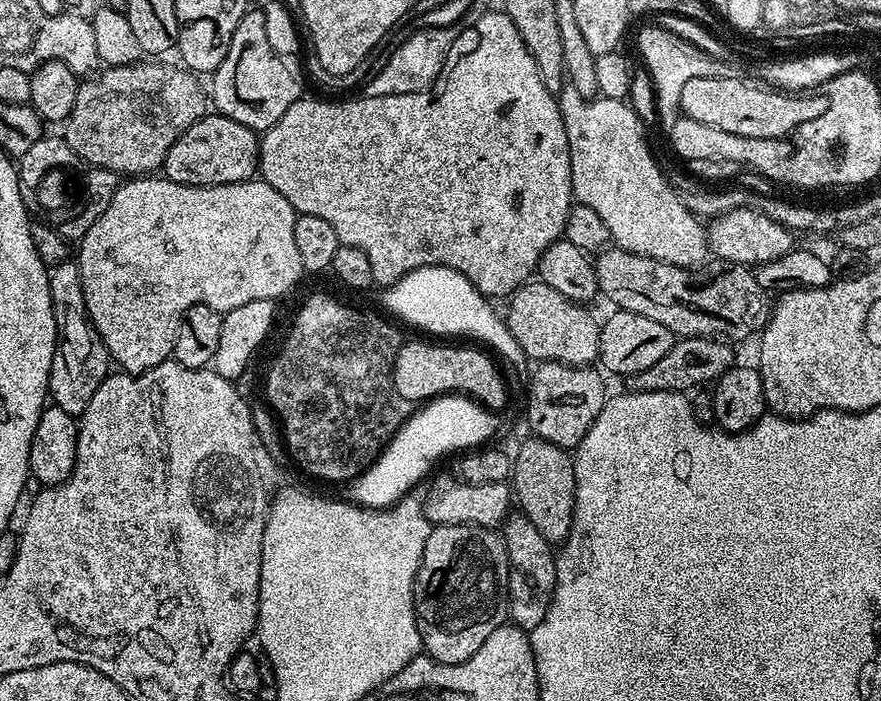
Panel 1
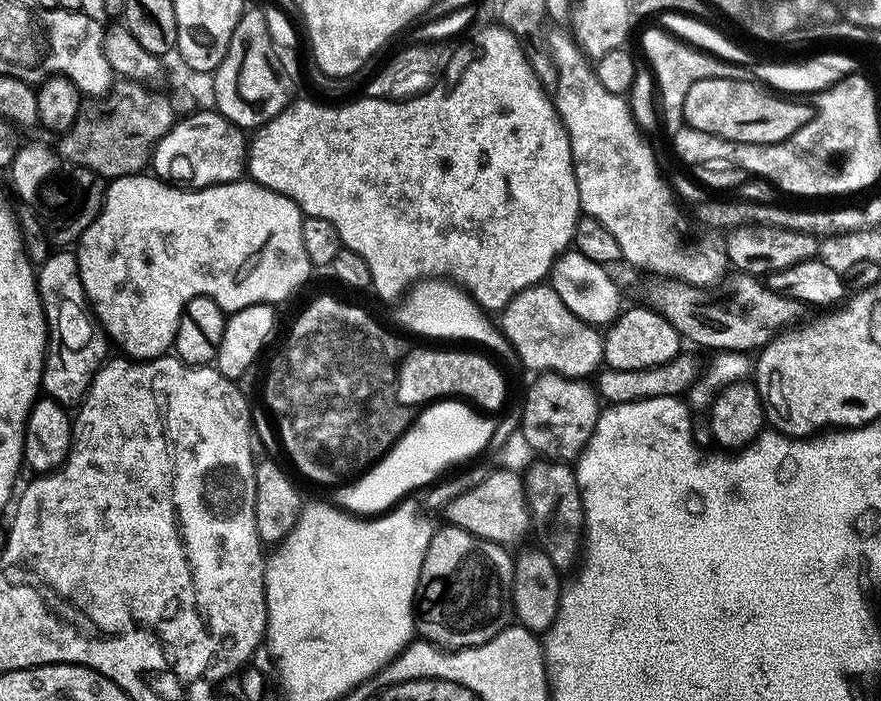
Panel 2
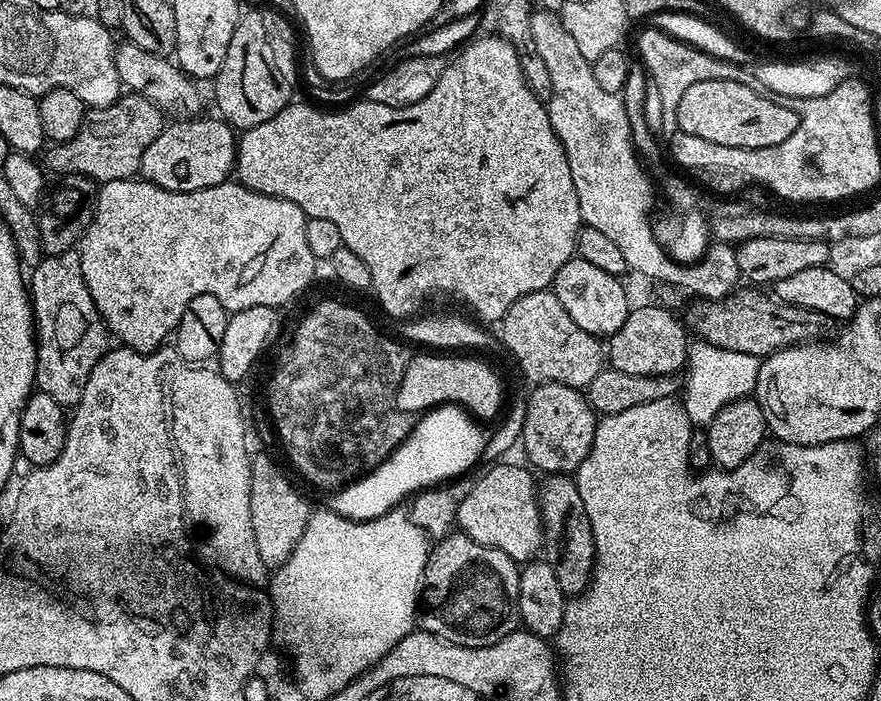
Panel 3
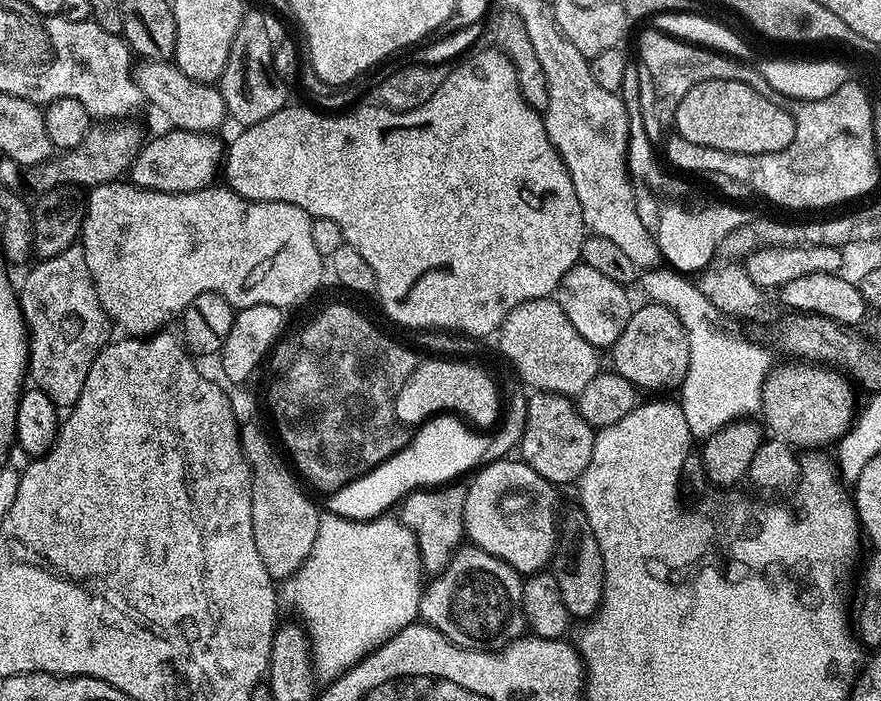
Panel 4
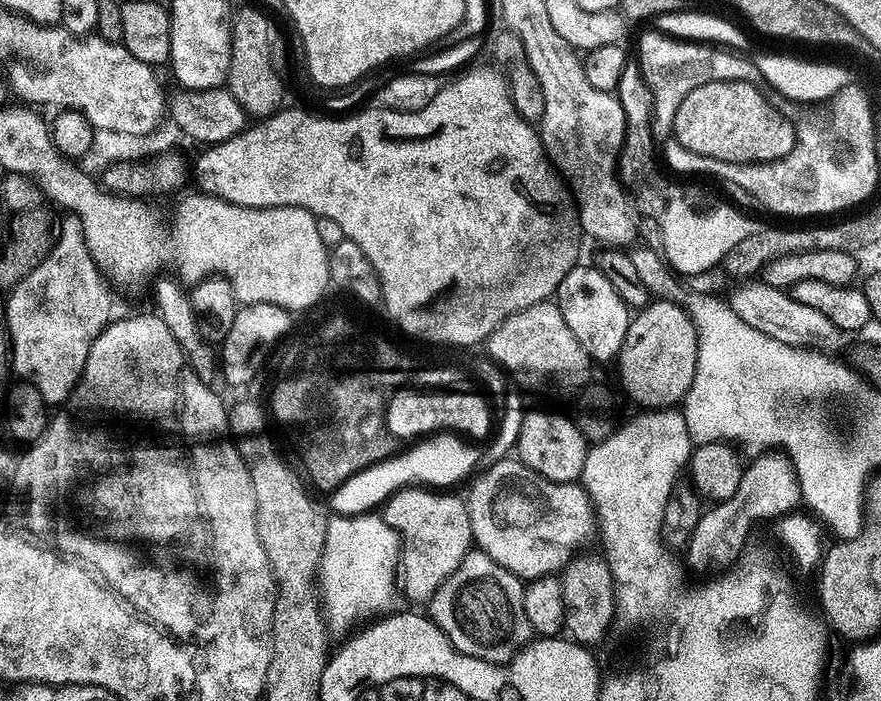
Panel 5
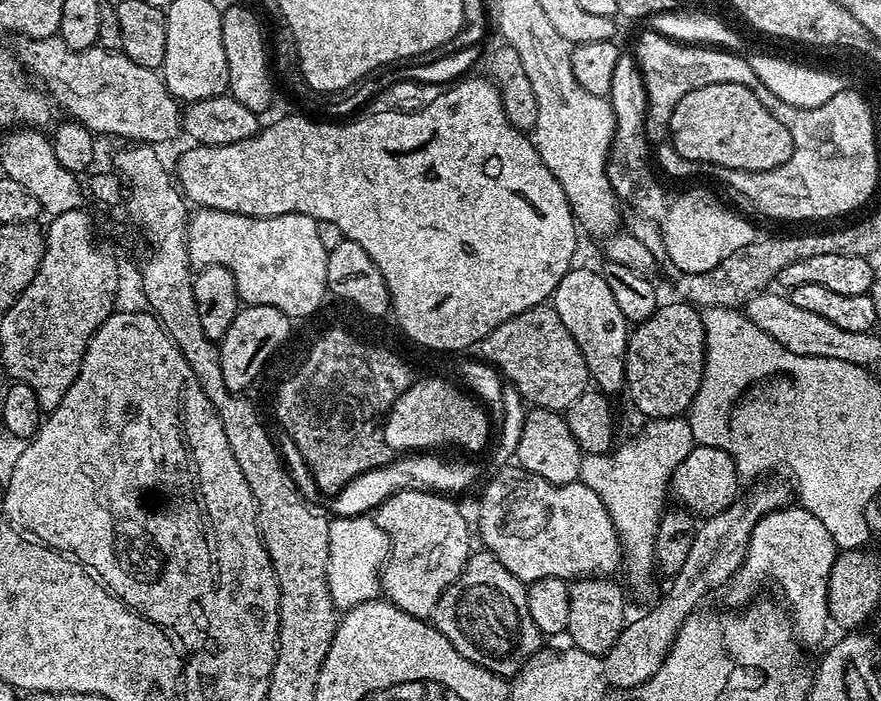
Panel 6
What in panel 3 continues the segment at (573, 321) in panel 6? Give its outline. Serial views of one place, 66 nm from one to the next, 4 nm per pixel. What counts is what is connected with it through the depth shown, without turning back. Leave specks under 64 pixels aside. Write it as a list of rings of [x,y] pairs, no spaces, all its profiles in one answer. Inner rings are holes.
[[[573,258],[564,263],[562,270],[558,270],[550,291],[556,295],[558,302],[562,302],[562,306],[566,306],[566,314],[570,314],[582,330],[597,338],[611,338],[622,322],[626,322],[630,311],[628,292],[620,283],[617,277],[606,274],[606,270],[598,270],[598,266],[590,266],[590,262]]]

